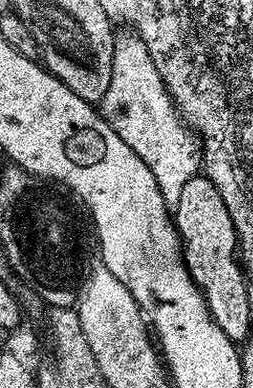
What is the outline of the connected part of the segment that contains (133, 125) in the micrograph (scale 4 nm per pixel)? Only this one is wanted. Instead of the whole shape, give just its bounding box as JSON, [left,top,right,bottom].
[99,35,202,210]

